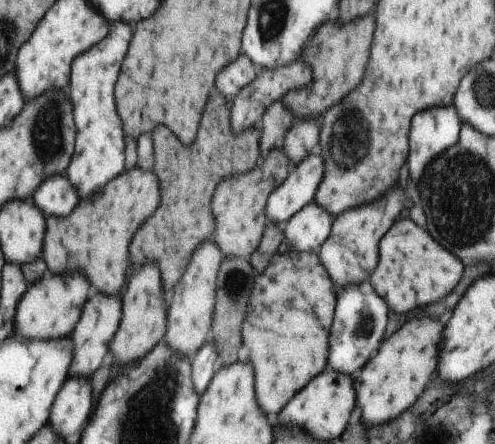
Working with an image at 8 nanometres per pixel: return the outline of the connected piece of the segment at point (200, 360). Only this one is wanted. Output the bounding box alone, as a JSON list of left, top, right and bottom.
[192,339,223,393]

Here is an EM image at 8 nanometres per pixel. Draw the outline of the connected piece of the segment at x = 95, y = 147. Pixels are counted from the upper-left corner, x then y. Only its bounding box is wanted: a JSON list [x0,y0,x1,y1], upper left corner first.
[67,24,131,198]

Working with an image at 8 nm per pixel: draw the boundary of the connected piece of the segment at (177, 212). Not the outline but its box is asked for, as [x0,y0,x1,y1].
[133,92,262,304]

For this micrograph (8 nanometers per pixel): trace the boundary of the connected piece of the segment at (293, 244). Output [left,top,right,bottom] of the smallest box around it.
[282,200,332,251]

